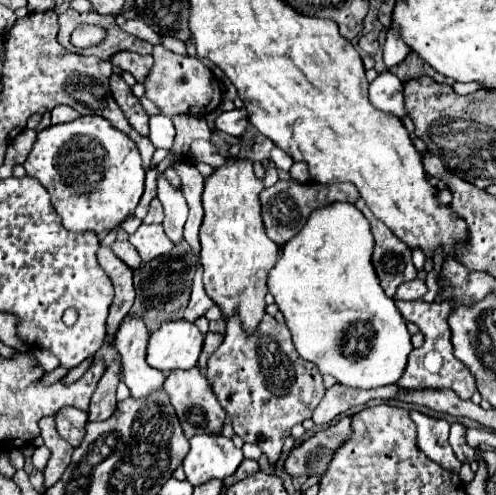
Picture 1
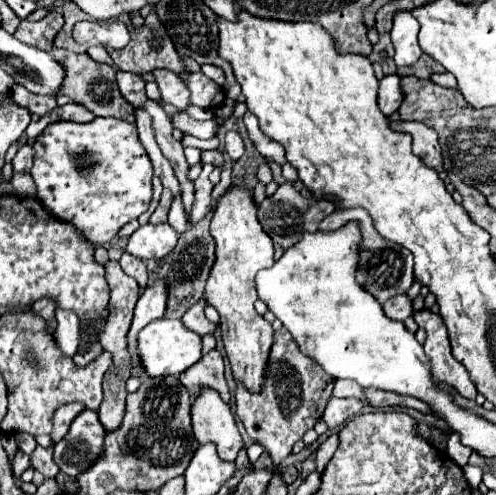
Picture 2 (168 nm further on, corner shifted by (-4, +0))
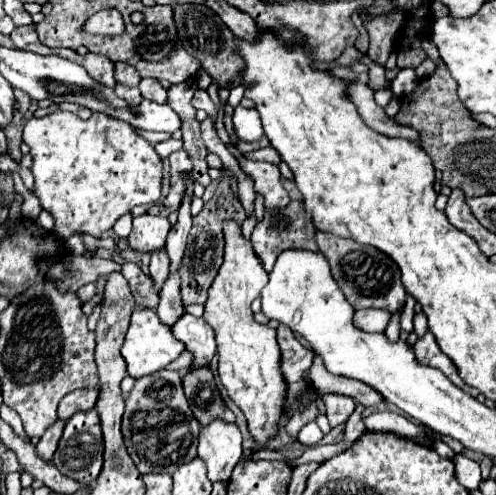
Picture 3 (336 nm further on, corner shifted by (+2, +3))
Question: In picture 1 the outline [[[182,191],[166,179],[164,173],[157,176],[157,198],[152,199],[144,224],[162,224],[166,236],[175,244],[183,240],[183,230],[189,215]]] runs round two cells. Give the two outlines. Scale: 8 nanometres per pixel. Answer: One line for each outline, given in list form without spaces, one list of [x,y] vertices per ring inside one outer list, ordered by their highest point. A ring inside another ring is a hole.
[[[164,173],[157,176],[157,199],[161,202],[164,213],[162,227],[166,236],[175,244],[183,240],[183,230],[189,215],[189,206],[186,204],[182,191],[176,189],[166,179]]]
[[[152,199],[150,202],[150,207],[148,210],[148,215],[146,218],[143,218],[144,224],[163,224],[164,220],[164,213],[163,213],[163,207],[161,202],[156,199]]]

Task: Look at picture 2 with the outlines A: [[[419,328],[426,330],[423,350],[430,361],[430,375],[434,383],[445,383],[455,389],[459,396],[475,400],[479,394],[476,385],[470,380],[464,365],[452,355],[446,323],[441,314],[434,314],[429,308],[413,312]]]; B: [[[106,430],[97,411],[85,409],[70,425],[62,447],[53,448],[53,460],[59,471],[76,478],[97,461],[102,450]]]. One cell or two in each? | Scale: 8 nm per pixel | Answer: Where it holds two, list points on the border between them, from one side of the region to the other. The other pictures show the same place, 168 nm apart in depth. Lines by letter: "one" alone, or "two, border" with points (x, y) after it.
A: one
B: one

